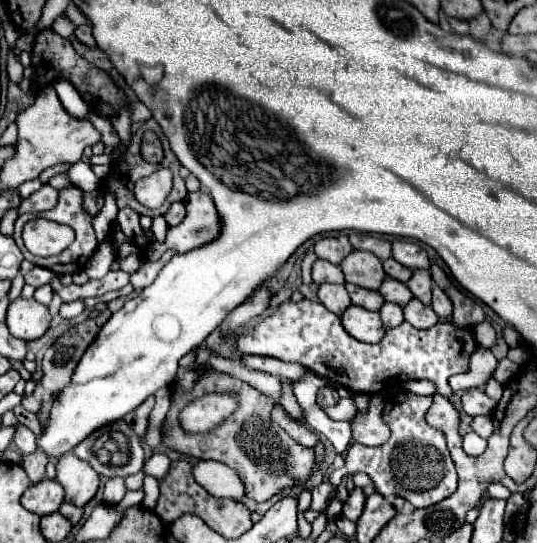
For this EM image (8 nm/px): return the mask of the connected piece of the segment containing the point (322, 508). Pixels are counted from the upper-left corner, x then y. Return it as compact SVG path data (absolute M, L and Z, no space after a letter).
M317 485L313 487L312 491L312 501L309 505L309 510L315 510L321 512L321 516L325 516L326 509L330 502L335 497L335 491L331 485Z

